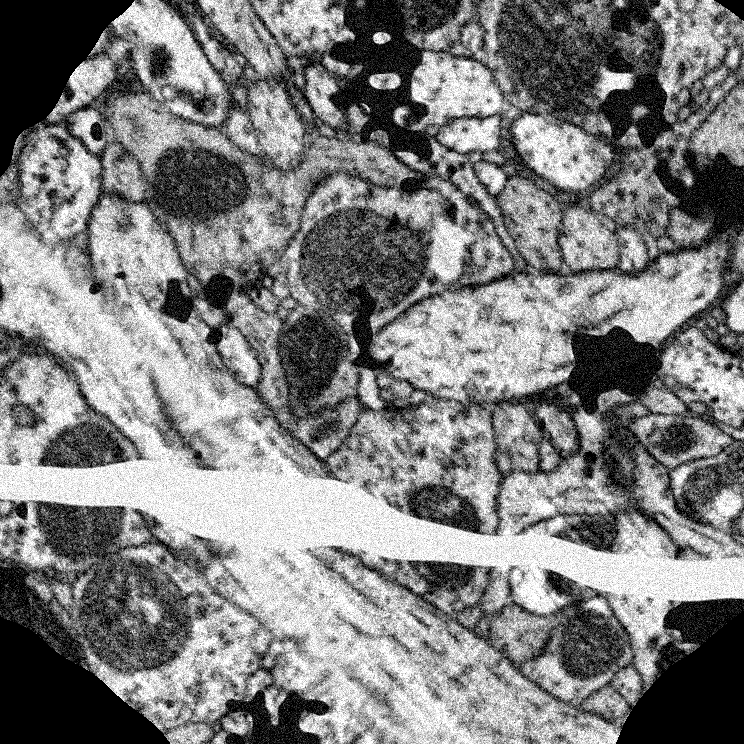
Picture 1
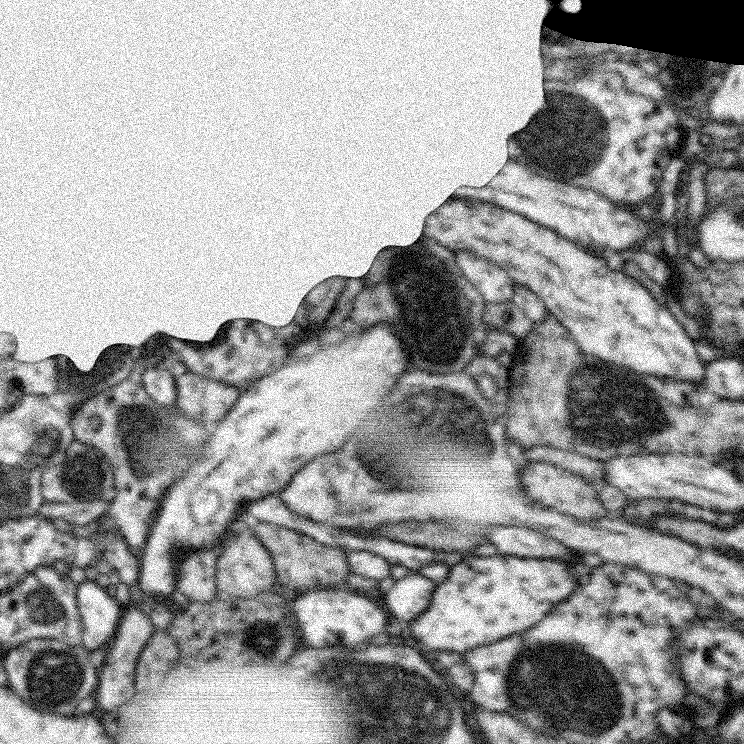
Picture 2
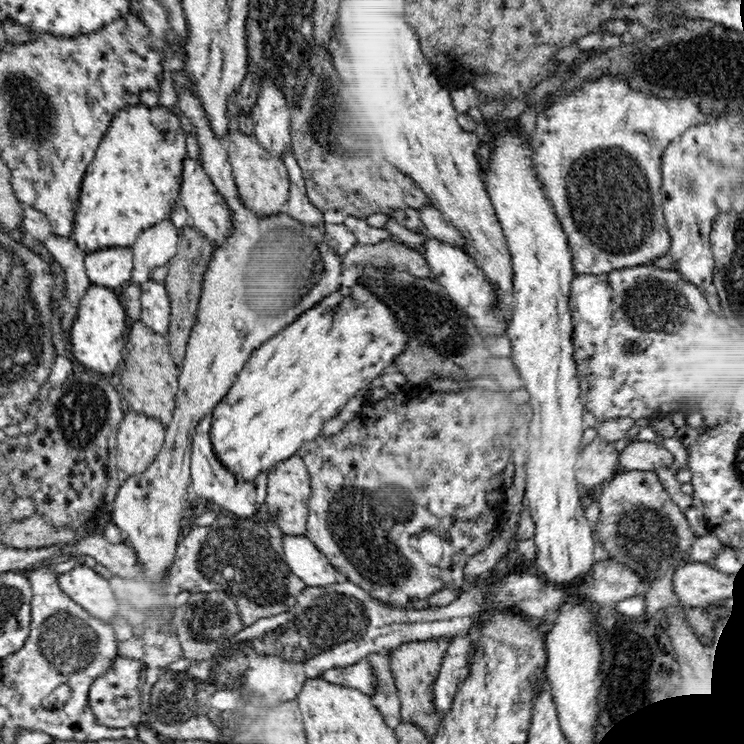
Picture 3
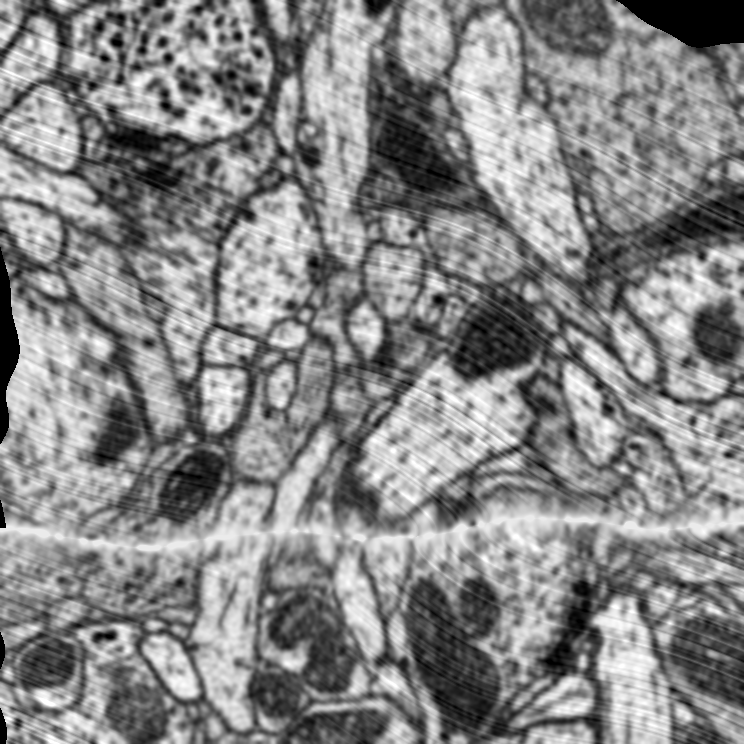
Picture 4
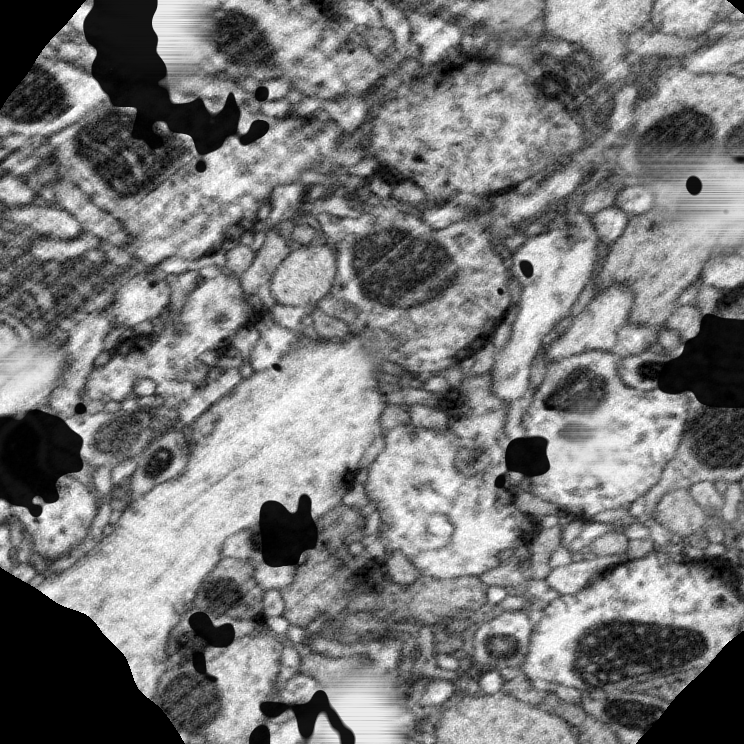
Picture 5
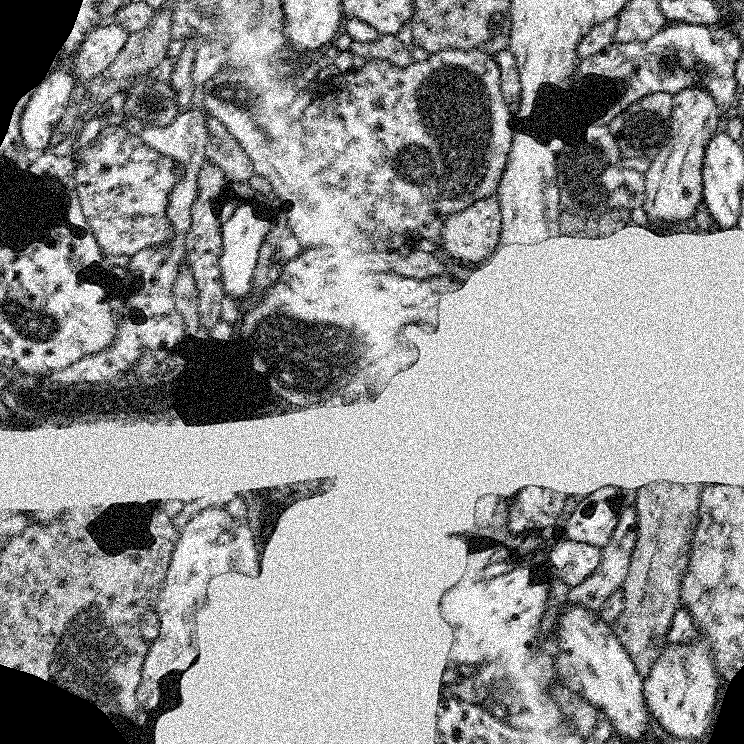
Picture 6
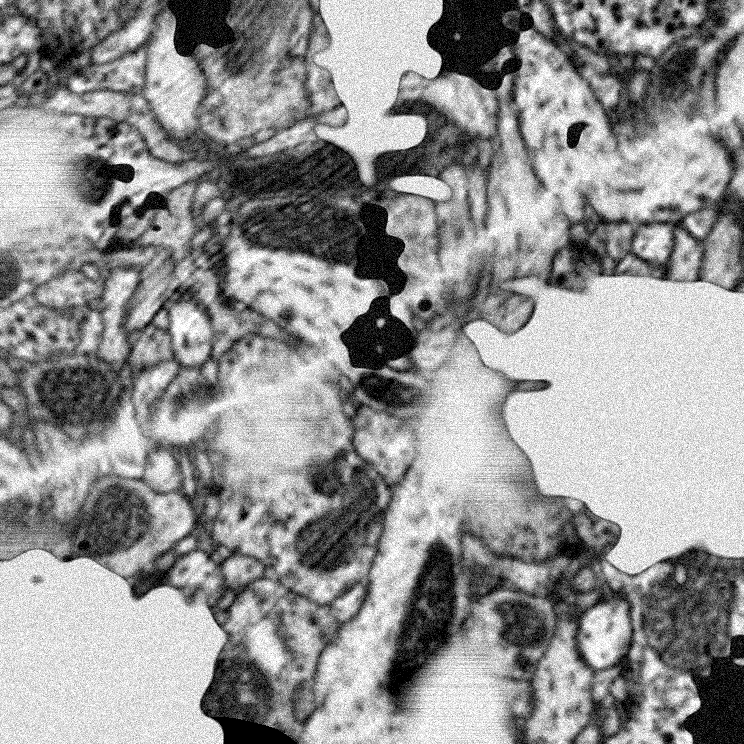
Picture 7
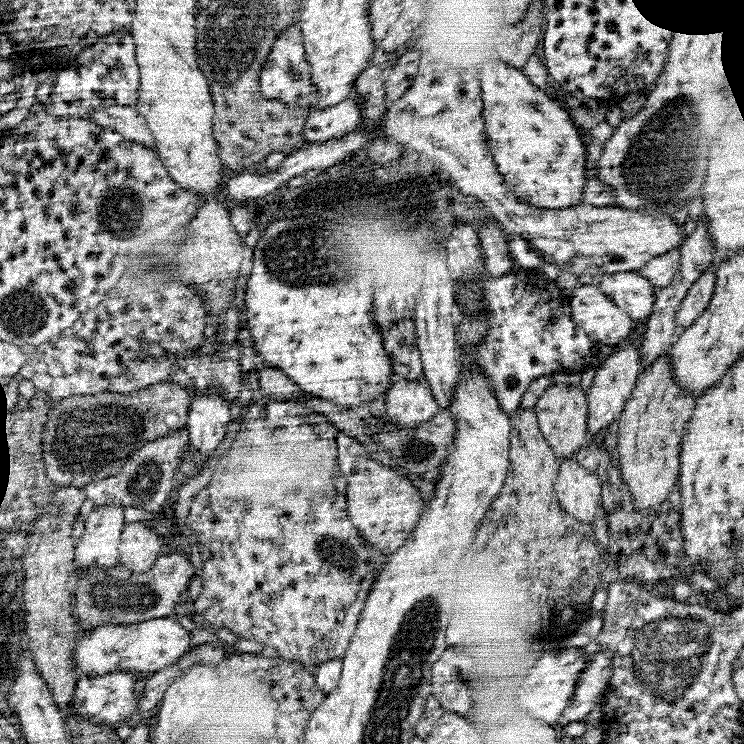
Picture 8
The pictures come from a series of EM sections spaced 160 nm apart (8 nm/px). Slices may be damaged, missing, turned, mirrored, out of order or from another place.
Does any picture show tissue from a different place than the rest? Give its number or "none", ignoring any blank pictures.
5

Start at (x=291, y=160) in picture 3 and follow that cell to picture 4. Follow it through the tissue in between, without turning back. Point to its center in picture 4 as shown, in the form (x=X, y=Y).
(x=427, y=306)

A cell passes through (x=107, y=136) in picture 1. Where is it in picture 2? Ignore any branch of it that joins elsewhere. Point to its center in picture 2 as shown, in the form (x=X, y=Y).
(x=726, y=380)

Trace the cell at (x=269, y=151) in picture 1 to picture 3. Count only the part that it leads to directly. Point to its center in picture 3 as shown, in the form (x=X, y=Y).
(x=262, y=180)

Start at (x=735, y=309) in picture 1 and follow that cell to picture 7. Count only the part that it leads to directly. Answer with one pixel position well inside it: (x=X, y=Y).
(x=604, y=636)

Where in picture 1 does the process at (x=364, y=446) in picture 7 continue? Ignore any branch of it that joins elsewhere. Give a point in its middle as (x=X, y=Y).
(x=516, y=429)

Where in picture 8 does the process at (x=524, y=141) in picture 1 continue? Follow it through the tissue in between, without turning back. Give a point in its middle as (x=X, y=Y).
(x=606, y=323)

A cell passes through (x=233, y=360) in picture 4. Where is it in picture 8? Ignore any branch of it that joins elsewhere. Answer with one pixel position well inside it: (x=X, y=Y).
(x=630, y=290)

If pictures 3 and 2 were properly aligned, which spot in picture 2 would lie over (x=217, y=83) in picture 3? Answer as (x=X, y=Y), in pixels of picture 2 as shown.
(x=633, y=523)

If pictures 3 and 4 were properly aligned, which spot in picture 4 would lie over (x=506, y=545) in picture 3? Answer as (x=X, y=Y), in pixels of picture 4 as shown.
(x=577, y=646)

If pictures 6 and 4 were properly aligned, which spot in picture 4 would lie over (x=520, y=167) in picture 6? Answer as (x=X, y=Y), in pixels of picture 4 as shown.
(x=380, y=646)

